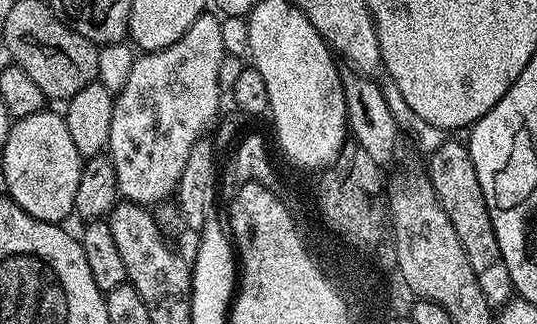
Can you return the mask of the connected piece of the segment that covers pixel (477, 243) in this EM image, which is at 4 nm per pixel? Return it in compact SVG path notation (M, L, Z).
M448 139L435 153L430 154L429 161L433 191L441 207L445 207L445 215L449 215L453 231L457 231L457 239L461 239L465 255L469 255L469 267L473 267L473 275L477 275L477 283L481 283L485 299L493 307L506 305L513 297L509 267L505 267L505 259L493 231L493 219L485 203L485 191L481 191L481 183L477 183L477 167L473 167L470 148L464 142L462 145L459 141Z

